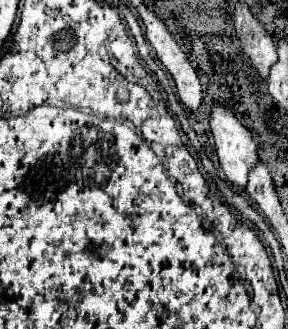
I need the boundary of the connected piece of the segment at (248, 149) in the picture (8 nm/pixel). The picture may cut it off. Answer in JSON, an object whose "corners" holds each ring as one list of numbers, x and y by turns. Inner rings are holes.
{"corners":[[215,102,211,108,209,126,223,174,235,188,243,190,249,168,253,168,253,164,259,160,257,144,251,132,235,118,229,108,221,106,219,102]]}

